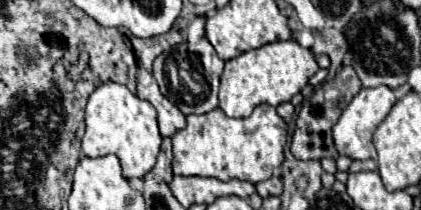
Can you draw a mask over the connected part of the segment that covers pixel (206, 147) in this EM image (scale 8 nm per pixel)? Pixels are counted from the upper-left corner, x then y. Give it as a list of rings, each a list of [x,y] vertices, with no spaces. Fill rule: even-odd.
[[[271,105],[255,107],[251,117],[247,119],[227,117],[219,107],[203,115],[189,115],[185,129],[173,135],[173,175],[183,175],[183,177],[199,175],[199,177],[213,177],[219,181],[229,181],[237,177],[249,183],[267,181],[273,175],[273,169],[277,169],[283,163],[285,141],[287,141],[287,125]]]

